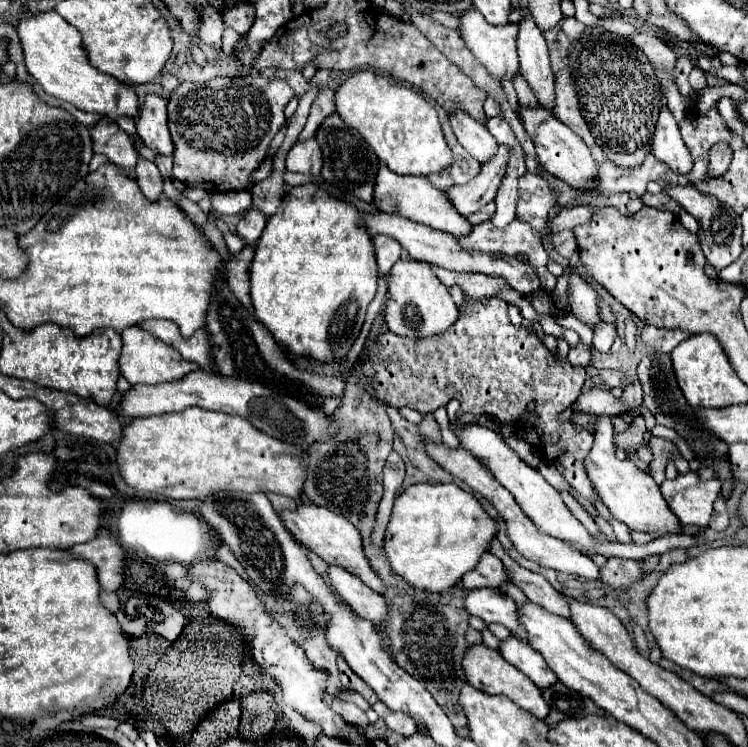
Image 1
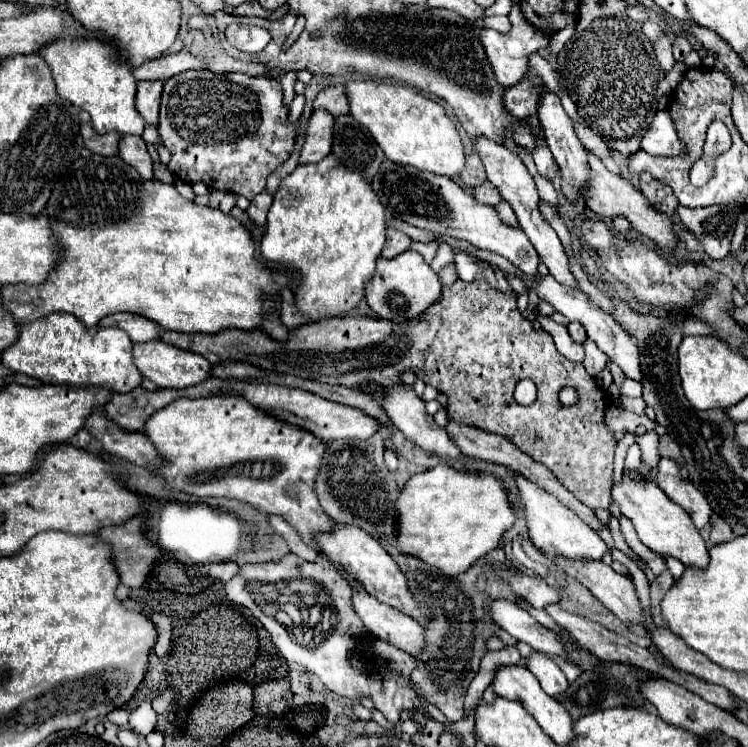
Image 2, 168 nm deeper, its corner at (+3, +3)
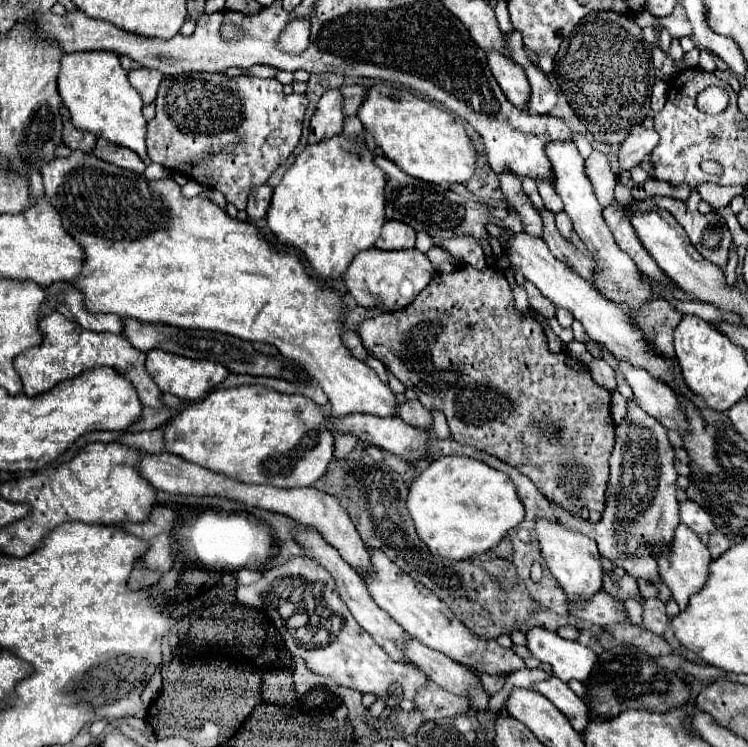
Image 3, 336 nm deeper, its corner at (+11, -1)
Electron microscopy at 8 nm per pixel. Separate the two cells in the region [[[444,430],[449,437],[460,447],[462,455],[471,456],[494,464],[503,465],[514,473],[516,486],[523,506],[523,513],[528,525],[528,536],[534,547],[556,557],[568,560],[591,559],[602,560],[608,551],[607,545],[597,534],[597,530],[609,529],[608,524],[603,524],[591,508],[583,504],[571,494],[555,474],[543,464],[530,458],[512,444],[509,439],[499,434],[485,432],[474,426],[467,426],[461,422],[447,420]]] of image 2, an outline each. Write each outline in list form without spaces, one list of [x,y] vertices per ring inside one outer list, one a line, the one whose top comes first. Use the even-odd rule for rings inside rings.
[[[447,420],[447,424],[445,424],[444,430],[446,434],[449,434],[449,437],[455,441],[457,447],[460,447],[462,455],[471,456],[475,459],[481,459],[488,462],[494,462],[494,464],[503,465],[509,468],[512,473],[520,474],[520,476],[524,476],[524,478],[528,478],[529,481],[533,482],[533,484],[537,484],[540,486],[542,490],[545,490],[546,493],[551,494],[554,498],[557,498],[558,502],[565,505],[565,507],[570,508],[573,513],[577,514],[578,518],[584,520],[586,524],[593,528],[593,530],[603,530],[609,529],[608,524],[603,524],[596,515],[594,514],[591,508],[588,508],[586,504],[583,504],[580,500],[577,500],[577,497],[571,494],[559,480],[557,480],[555,474],[544,466],[543,464],[533,460],[530,458],[528,454],[524,454],[512,444],[509,439],[504,438],[499,434],[493,434],[492,432],[485,432],[480,428],[474,428],[474,426],[467,426],[461,422],[456,422],[454,420]]]
[[[514,473],[516,486],[523,506],[523,513],[528,525],[528,536],[532,540],[534,547],[556,557],[563,557],[568,560],[591,559],[602,560],[604,554],[608,551],[607,545],[599,537],[599,534],[593,528],[590,528],[584,520],[577,517],[570,508],[565,507],[557,498],[546,493],[537,484],[529,481],[528,478]]]

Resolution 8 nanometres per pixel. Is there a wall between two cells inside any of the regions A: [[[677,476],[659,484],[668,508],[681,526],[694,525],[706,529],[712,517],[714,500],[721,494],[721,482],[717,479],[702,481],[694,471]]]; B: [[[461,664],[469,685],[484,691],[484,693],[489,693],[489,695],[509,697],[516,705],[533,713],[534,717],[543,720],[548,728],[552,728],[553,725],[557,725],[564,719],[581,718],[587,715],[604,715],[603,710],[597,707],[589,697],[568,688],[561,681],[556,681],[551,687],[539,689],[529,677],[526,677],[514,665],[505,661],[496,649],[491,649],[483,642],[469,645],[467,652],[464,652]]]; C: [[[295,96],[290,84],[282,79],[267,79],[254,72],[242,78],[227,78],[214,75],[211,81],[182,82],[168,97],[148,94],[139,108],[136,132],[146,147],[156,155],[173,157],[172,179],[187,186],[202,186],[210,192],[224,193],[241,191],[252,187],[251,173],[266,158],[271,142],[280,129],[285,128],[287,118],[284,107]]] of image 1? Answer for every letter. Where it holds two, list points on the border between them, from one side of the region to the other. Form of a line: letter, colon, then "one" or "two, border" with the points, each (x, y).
A: one
B: two, border (541, 690), (541, 697), (549, 708), (548, 713), (543, 719)
C: two, border (168, 97), (166, 100), (166, 113), (169, 135), (174, 148), (173, 156)

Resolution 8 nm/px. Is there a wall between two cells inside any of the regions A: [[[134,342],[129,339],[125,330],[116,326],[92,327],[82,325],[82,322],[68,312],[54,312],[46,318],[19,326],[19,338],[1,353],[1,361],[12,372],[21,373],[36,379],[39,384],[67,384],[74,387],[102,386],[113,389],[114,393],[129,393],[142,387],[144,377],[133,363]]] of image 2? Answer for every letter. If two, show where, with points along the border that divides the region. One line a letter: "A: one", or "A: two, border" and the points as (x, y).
A: one

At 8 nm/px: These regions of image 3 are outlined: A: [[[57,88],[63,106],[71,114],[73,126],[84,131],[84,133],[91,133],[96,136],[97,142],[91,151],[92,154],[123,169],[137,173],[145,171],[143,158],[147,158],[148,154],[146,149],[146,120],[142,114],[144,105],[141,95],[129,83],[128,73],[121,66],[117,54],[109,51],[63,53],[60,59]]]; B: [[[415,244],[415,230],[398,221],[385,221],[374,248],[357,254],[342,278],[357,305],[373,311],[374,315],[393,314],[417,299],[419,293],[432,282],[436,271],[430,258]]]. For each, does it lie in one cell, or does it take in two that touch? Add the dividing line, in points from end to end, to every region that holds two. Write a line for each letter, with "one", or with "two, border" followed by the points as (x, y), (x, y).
A: two, border (97, 139), (100, 137), (106, 141), (129, 147), (142, 159)
B: two, border (374, 247), (382, 250), (414, 247)

